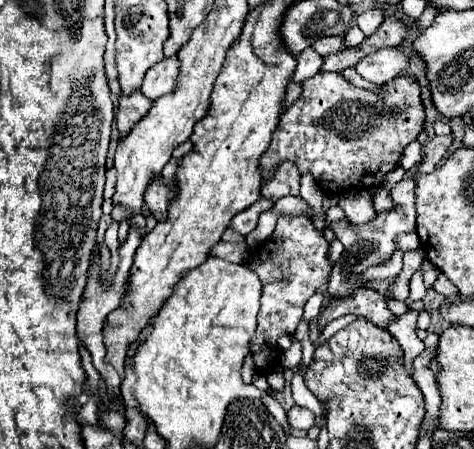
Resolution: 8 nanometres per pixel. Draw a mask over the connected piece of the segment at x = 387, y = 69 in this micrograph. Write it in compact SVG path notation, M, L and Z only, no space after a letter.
M394 46L394 48L382 48L374 54L364 56L356 64L356 72L372 84L384 84L386 80L392 80L400 72L404 72L408 64L410 60L402 50L402 46Z

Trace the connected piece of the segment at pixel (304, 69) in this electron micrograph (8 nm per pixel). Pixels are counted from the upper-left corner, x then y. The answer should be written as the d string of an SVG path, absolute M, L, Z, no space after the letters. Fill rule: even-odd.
M312 46L306 48L304 52L300 52L296 56L296 60L298 60L298 66L296 66L294 76L290 78L290 82L302 82L302 80L306 80L306 78L310 78L310 76L314 76L314 74L320 72L322 58L318 56L318 52Z

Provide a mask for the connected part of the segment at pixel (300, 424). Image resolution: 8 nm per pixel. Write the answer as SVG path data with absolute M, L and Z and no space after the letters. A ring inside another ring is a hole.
M292 406L288 410L288 424L292 428L302 428L302 430L308 430L312 424L314 424L314 414L302 406Z

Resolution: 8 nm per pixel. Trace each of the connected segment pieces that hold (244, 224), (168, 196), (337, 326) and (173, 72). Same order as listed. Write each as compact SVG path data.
M260 198L256 204L252 204L250 208L246 208L244 212L236 214L236 216L230 220L230 228L232 228L234 232L242 234L242 236L248 236L248 234L256 228L256 224L258 224L258 214L264 212L264 210L268 210L270 206L272 206L270 200Z
M150 184L146 194L144 194L144 202L148 204L148 208L152 210L154 218L158 222L164 222L168 218L168 208L174 202L174 194L170 192L170 188L166 188L164 184Z
M349 314L335 319L329 324L327 324L319 338L314 342L315 347L324 344L327 341L327 339L331 338L339 330L348 326L348 324L356 320L356 318L356 315Z
M170 56L170 58L162 58L158 64L154 64L142 82L142 92L146 92L146 96L150 96L150 100L156 100L158 96L170 92L170 88L174 86L174 80L178 76L178 68L180 68L180 60L178 56Z

